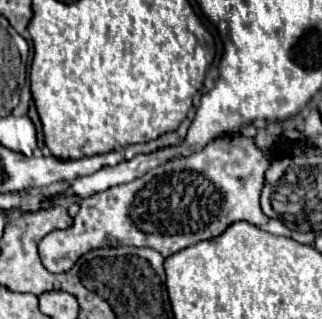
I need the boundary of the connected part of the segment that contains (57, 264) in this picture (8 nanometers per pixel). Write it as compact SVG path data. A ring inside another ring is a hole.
M230 135L222 139L210 141L202 151L192 153L188 157L170 159L154 169L150 169L146 175L134 179L132 183L124 183L120 187L112 187L112 191L104 191L100 195L94 195L92 199L80 201L80 211L74 217L74 225L64 231L52 231L48 233L38 249L40 259L44 267L52 273L66 273L74 267L74 263L88 251L100 249L100 247L122 247L122 245L134 245L134 247L152 247L164 257L170 257L190 245L196 245L200 241L212 239L222 235L230 225L238 221L248 221L256 227L262 227L270 221L270 217L264 215L260 209L260 193L266 181L266 171L272 163L272 149L260 149L256 147L252 137L244 135Z

